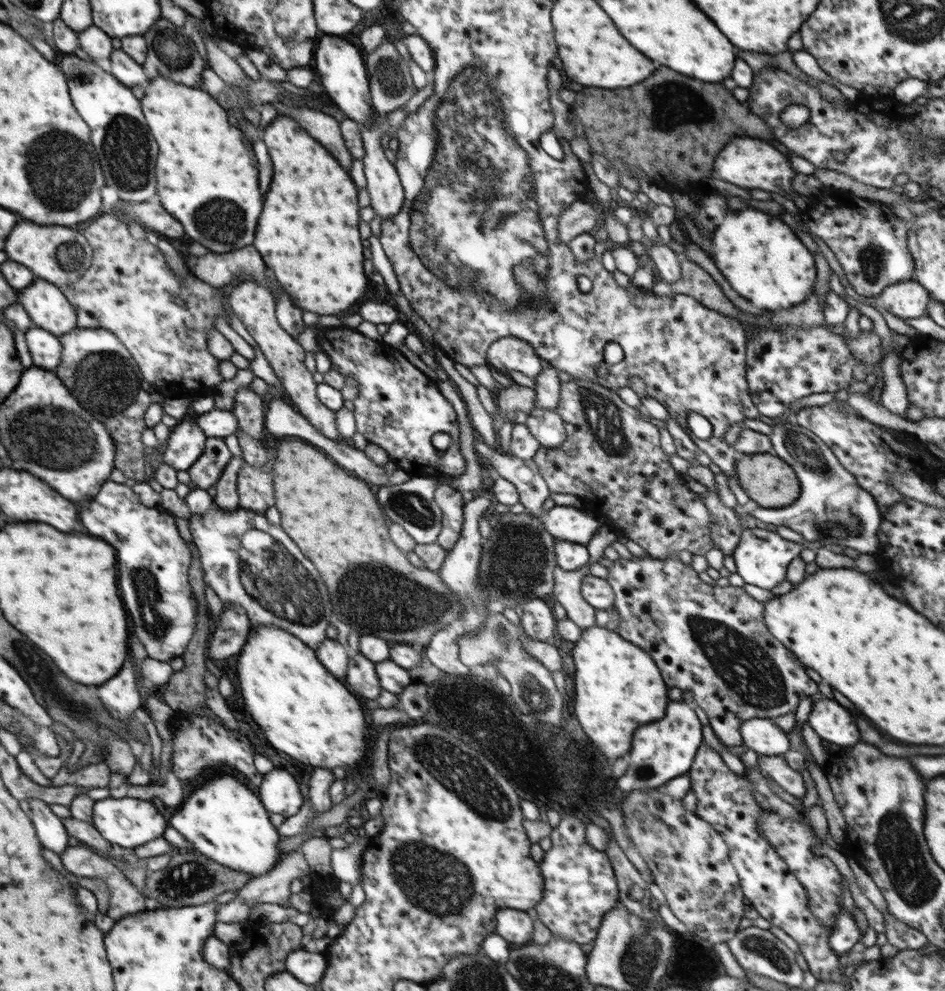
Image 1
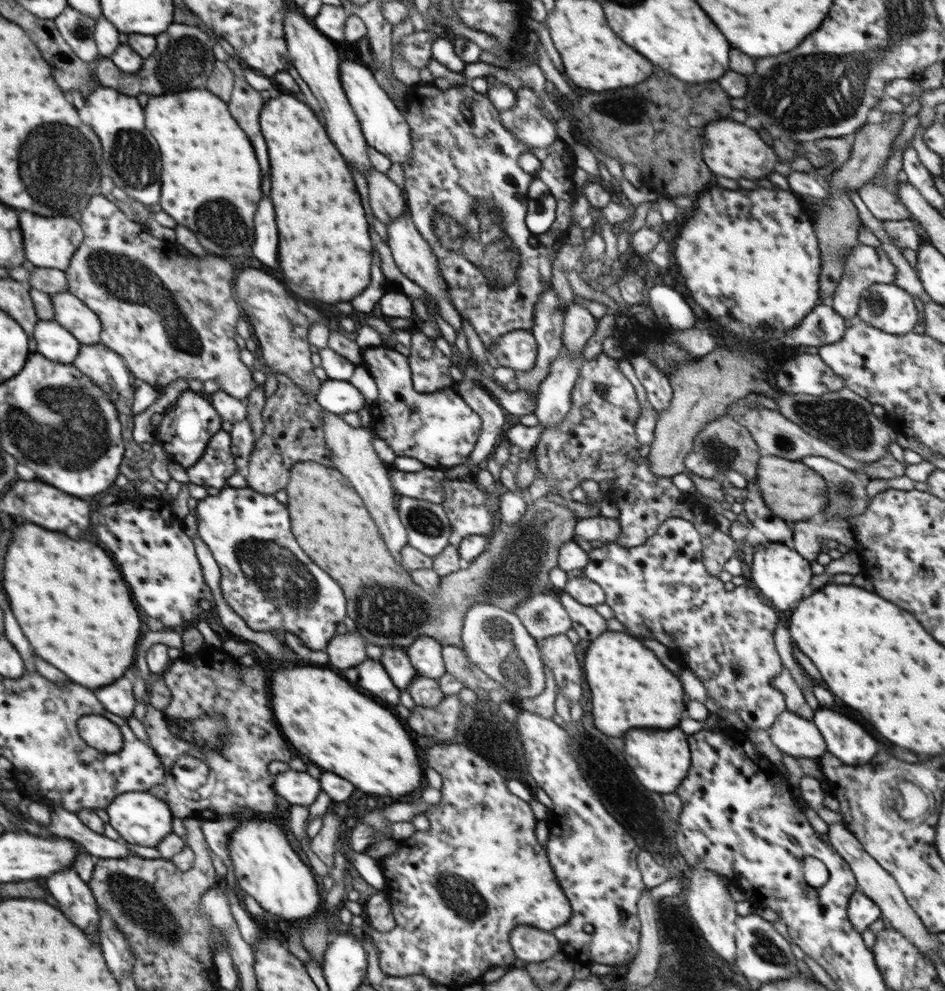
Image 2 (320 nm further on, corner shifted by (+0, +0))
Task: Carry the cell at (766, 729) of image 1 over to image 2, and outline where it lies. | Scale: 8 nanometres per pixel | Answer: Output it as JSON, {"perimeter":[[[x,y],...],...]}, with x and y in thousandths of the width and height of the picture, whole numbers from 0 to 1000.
{"perimeter":[[[832,715],[813,736],[815,746],[828,760],[842,765],[866,765],[875,758],[861,728]]]}

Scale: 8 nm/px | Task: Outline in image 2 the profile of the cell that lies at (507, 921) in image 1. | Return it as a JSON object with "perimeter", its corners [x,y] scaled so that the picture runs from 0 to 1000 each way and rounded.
{"perimeter":[[[549,932],[544,936],[539,951],[545,965],[553,974],[582,970],[594,960],[592,950],[584,941],[558,932]]]}

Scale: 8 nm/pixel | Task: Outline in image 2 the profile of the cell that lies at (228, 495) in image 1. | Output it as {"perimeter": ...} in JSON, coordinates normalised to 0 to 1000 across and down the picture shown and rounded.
{"perimeter":[[[260,422],[247,428],[244,438],[244,455],[247,456],[250,477],[260,480],[262,468],[271,442],[265,425]]]}

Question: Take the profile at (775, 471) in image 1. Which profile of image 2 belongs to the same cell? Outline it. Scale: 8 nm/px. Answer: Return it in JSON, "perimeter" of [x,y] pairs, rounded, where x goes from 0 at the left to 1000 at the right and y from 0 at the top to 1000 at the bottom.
{"perimeter":[[[805,459],[800,475],[800,487],[808,501],[813,513],[830,525],[853,525],[870,517],[876,509],[874,503],[874,486],[868,478],[851,470],[849,466],[828,464],[824,460]]]}

